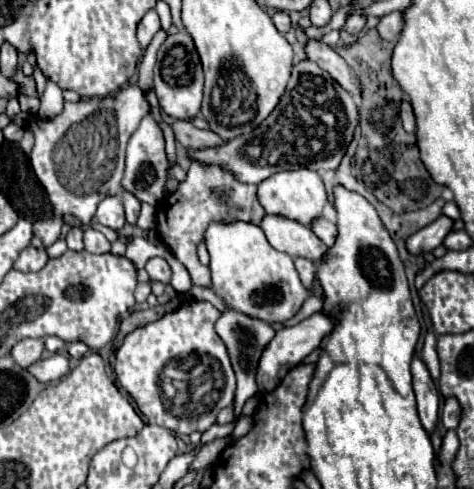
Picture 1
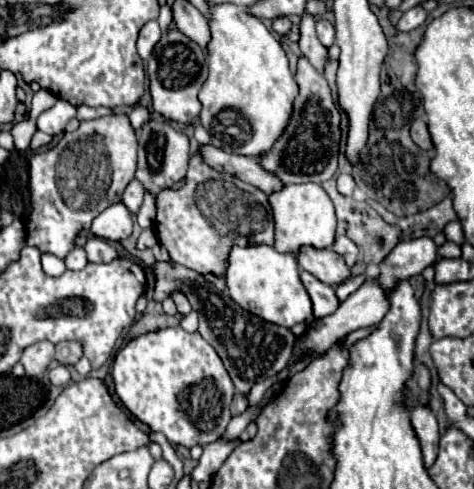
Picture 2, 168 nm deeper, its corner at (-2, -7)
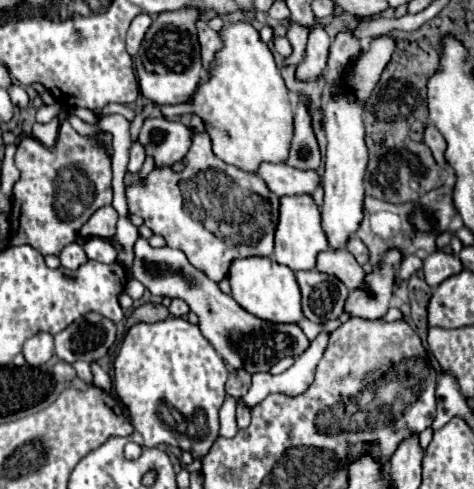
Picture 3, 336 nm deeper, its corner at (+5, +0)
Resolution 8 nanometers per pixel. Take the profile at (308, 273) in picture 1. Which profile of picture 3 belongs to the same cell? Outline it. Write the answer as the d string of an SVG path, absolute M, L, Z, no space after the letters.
M312 270L296 272L296 280L302 290L302 312L308 320L324 324L344 314L350 290L336 276Z

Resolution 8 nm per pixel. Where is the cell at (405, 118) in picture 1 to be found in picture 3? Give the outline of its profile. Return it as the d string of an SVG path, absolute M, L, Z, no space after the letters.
M432 124L426 128L424 142L426 142L428 148L432 150L434 160L436 160L440 166L446 166L446 158L444 158L444 152L446 152L446 140L442 138L442 134L440 134Z

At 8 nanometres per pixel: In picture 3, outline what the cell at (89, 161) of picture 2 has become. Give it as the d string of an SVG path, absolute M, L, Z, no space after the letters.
M68 122L62 124L52 148L36 138L24 138L14 154L14 164L22 174L12 190L10 242L14 246L30 244L42 256L58 256L64 246L76 240L78 230L96 208L112 204L110 156L98 144L96 134L80 136Z

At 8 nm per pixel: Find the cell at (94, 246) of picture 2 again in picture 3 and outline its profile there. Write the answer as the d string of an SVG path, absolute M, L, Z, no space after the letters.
M88 238L84 244L84 252L90 260L98 260L104 264L114 264L116 262L116 248L112 246L112 242L102 240L102 238Z

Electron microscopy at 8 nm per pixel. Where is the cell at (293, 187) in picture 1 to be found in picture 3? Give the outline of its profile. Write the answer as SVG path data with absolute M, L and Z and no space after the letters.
M282 196L280 198L280 222L276 226L276 248L274 260L288 266L292 272L314 270L316 256L328 250L328 240L320 226L320 210L314 204L312 196Z

